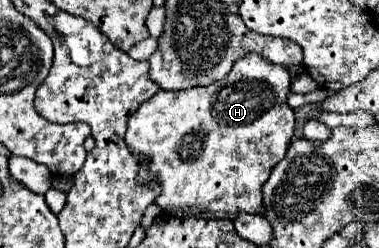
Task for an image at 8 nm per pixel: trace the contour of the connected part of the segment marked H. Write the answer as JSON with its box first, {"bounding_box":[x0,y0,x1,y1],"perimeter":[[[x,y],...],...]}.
{"bounding_box":[125,54,295,220],"perimeter":[[[245,54],[245,58],[239,58],[221,82],[179,92],[159,90],[149,102],[137,108],[125,132],[125,142],[131,152],[151,156],[151,168],[141,168],[137,180],[149,182],[149,176],[161,180],[161,196],[155,204],[169,216],[231,220],[237,212],[259,214],[263,208],[261,188],[273,166],[283,160],[295,128],[295,116],[287,104],[289,90],[291,74],[287,66],[269,64],[265,58],[259,58],[259,54]]]}

